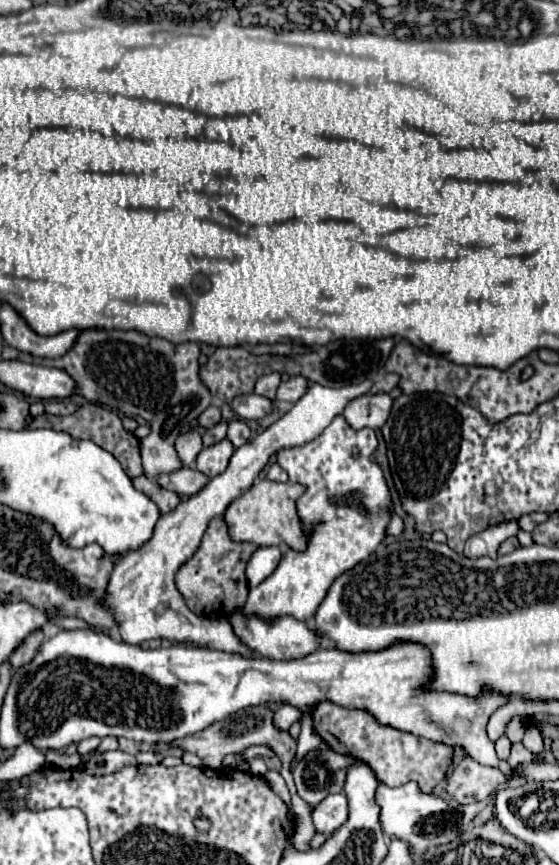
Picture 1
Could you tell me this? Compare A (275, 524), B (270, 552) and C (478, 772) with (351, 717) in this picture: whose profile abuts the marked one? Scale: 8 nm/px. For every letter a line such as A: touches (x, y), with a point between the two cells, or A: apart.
A: apart
B: apart
C: touches (448, 770)

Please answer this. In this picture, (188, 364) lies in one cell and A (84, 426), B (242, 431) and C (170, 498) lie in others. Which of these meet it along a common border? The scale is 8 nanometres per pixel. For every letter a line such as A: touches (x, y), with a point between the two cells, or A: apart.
A: touches (103, 406)
B: apart
C: touches (148, 478)

